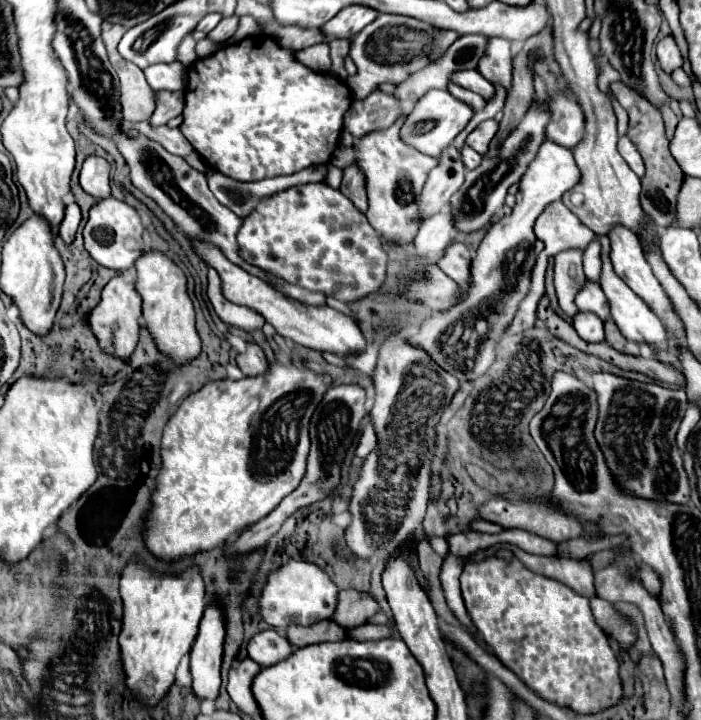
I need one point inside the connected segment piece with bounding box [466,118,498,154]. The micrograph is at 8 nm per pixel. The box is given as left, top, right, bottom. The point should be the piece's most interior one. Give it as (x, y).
(479, 138)

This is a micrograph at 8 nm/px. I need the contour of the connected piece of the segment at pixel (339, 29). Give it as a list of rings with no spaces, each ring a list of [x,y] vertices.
[[[346,6],[332,20],[328,20],[320,30],[330,38],[352,38],[364,26],[368,26],[378,16],[376,10],[368,6]]]

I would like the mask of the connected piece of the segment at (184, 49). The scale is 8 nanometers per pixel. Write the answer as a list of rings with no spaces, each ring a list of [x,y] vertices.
[[[193,31],[180,42],[180,46],[178,46],[178,50],[176,50],[176,62],[184,64],[186,68],[192,66],[198,59],[195,51],[197,42],[193,39],[192,33]]]

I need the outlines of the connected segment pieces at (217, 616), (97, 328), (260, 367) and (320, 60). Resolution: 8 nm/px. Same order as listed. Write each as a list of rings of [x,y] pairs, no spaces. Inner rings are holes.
[[[210,604],[200,620],[196,644],[190,650],[192,692],[200,700],[216,700],[220,688],[220,664],[224,646],[224,614],[218,604]]]
[[[122,276],[112,278],[102,292],[100,304],[90,312],[88,324],[104,354],[114,356],[122,362],[130,362],[132,352],[138,344],[138,332],[140,332],[140,296],[136,294],[134,284],[126,284]]]
[[[254,342],[248,344],[248,350],[244,354],[238,354],[236,358],[240,370],[244,372],[244,376],[260,376],[268,372],[268,360],[262,352],[262,348]]]
[[[316,44],[316,46],[302,48],[296,56],[304,66],[310,66],[316,72],[326,72],[330,70],[330,64],[332,64],[328,44]]]

